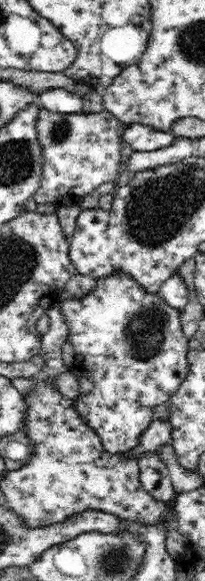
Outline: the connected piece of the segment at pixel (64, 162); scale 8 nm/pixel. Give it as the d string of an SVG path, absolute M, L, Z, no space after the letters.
M40 107L36 131L41 146L41 186L34 194L35 203L58 206L77 204L84 196L117 177L121 163L122 132L127 125L109 111L65 114Z

